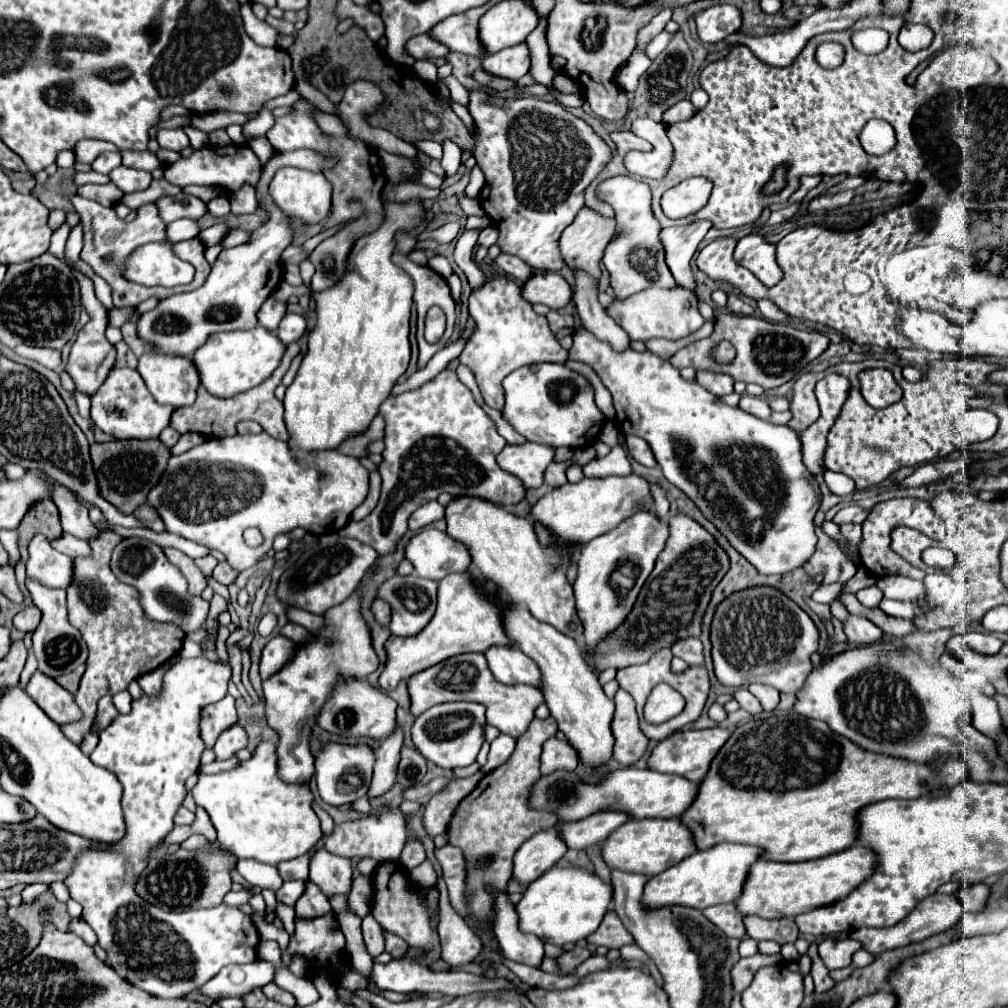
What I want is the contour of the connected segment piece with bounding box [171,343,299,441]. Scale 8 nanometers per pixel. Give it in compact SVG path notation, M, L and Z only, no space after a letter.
M289 343L287 345L287 353L283 355L283 365L279 365L279 369L275 369L275 373L263 381L263 385L257 385L255 389L249 389L245 393L239 393L231 399L217 399L213 395L209 395L203 387L199 387L197 391L197 401L191 405L191 407L181 407L181 409L175 409L173 417L171 417L171 427L185 435L185 433L199 433L203 437L209 437L209 439L219 439L219 437L227 437L227 435L235 435L237 433L237 423L239 421L245 421L245 419L253 419L257 423L263 425L265 431L269 431L271 437L275 439L281 439L281 441L289 441L291 439L291 433L289 429L285 427L285 419L283 419L283 403L275 397L275 387L281 383L283 375L287 373L289 365L291 365L291 359L299 353L299 345L297 343Z

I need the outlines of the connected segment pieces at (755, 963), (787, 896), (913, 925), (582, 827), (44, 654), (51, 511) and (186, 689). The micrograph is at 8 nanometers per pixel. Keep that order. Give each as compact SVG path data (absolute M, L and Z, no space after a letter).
M757 953L757 955L753 955L753 957L741 959L741 961L731 969L733 989L735 989L737 993L745 991L745 989L751 985L753 975L755 975L761 967L777 965L779 961L783 961L783 955L781 955L781 953L775 953L775 955L763 955L763 953Z
M851 845L845 851L803 861L803 863L775 863L759 859L751 865L747 873L747 881L743 883L743 893L737 897L737 911L747 915L757 915L763 919L779 919L779 917L797 917L799 913L807 913L817 909L819 905L831 905L847 893L851 893L863 879L867 879L875 869L875 855L869 849Z
M933 893L929 897L925 897L917 909L913 909L903 921L899 921L897 925L893 927L883 927L883 929L875 929L875 927L863 927L863 929L857 929L851 933L853 939L861 941L863 943L863 949L871 951L871 953L883 953L887 949L897 949L897 947L903 947L903 945L909 945L909 943L917 943L917 941L923 941L931 935L937 935L937 933L943 933L947 929L953 929L957 923L959 923L959 917L965 913L959 897L955 897L955 893L951 895L943 895L943 893Z
M601 811L587 819L575 821L575 823L561 823L559 833L569 849L587 849L593 845L603 843L611 831L615 831L619 825L627 821L625 813L617 811Z
M27 579L27 589L31 593L33 603L43 613L41 623L33 633L33 651L35 651L35 657L39 663L39 671L53 677L53 679L75 671L79 665L83 665L87 661L87 645L81 639L81 633L67 621L65 591L41 587L37 581L31 581L31 579Z
M41 501L33 505L27 517L19 525L19 549L21 549L21 563L27 561L27 545L35 533L43 533L49 541L63 535L59 511L53 501Z
M181 659L173 665L163 679L163 691L157 697L143 695L133 701L131 713L119 715L109 727L99 733L99 745L91 753L91 761L107 771L115 773L123 785L123 815L125 815L125 835L117 843L99 843L81 849L75 857L75 865L69 877L63 881L71 893L71 899L83 905L81 919L97 933L99 945L107 951L107 963L135 987L155 993L157 997L185 997L187 993L203 987L211 977L215 977L225 965L231 963L251 963L257 959L259 933L251 917L239 909L219 905L213 909L189 911L187 915L169 915L159 907L143 901L135 893L135 881L149 863L151 849L163 845L163 837L173 829L173 815L183 805L187 797L185 781L199 771L199 759L205 749L199 737L199 711L203 703L215 703L227 695L227 681L231 679L231 667L213 663L207 659Z

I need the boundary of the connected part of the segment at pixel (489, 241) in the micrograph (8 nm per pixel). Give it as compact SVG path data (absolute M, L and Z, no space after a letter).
M489 225L481 231L477 243L489 248L490 246L496 244L498 236L499 230L497 227L494 225Z

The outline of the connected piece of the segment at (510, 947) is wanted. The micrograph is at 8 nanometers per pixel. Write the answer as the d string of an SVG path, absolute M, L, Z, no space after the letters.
M495 895L495 937L501 945L501 951L507 959L513 959L517 963L525 963L531 967L539 967L545 953L543 953L543 941L539 937L529 933L519 933L517 927L517 913L515 905L507 901L507 895Z

